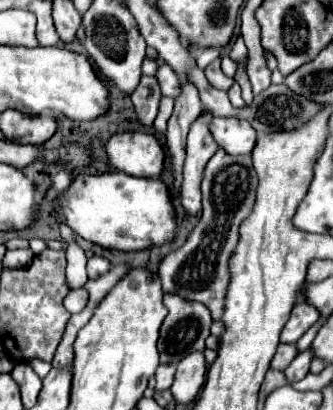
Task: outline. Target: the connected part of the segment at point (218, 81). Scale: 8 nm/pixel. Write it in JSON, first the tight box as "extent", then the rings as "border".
{"extent":[205,58,235,90],"border":[[[219,58],[213,60],[213,62],[205,68],[205,76],[207,76],[209,84],[215,86],[215,88],[219,88],[219,90],[229,90],[231,84],[235,82],[233,78],[227,78],[227,76],[221,72],[221,68],[219,68]]]}

